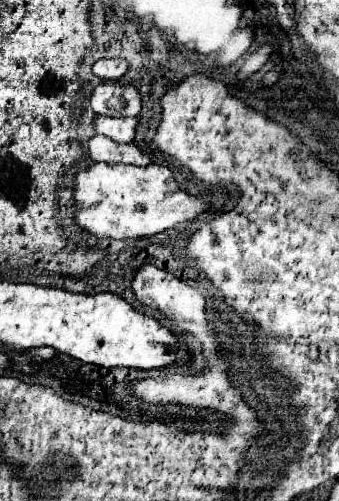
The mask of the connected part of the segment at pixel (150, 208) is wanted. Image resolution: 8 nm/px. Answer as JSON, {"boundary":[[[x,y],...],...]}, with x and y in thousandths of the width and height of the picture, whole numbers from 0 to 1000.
{"boundary":[[[289,323],[260,339],[230,343],[218,399],[218,439],[248,459],[295,475],[342,479],[419,475],[484,463],[525,443],[572,439],[584,427],[608,423],[625,411],[619,403],[572,395],[537,375],[525,375],[501,335],[484,327],[442,327],[431,335],[413,335],[383,327],[330,331],[313,323]]]}

